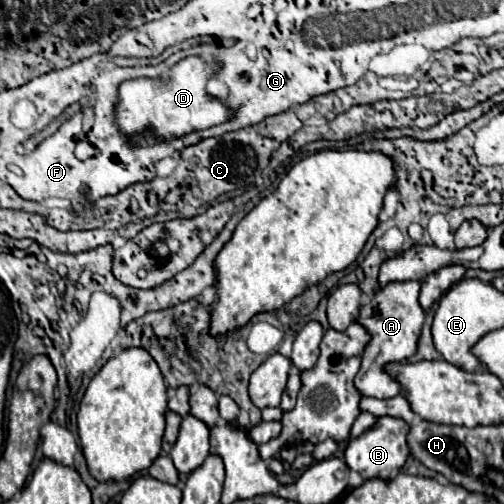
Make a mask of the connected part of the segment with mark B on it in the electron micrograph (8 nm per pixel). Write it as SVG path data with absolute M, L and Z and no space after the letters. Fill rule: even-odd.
M380 417L378 425L374 429L370 429L368 433L364 433L358 439L352 439L348 443L346 449L346 465L354 471L358 471L364 479L372 479L372 477L382 477L382 479L390 479L390 475L398 473L402 469L402 465L408 459L408 449L406 449L406 433L408 433L408 425L402 419L394 419L394 417Z

